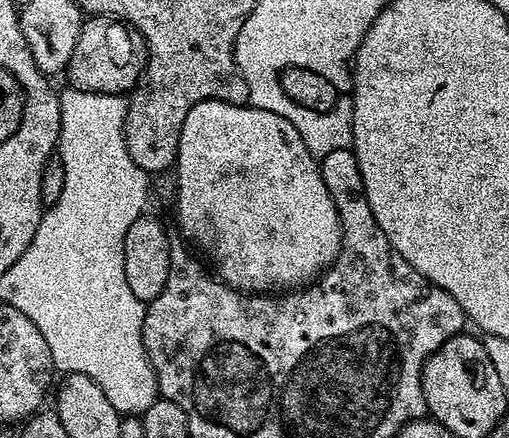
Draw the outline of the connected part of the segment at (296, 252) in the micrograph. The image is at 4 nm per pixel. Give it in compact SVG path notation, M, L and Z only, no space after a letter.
M203 100L195 104L186 114L186 122L180 127L178 154L174 165L176 172L176 216L180 219L180 228L189 236L193 245L197 244L210 259L216 263L215 271L225 284L245 294L284 294L289 290L300 290L313 283L327 272L328 267L340 253L342 230L340 215L334 206L334 198L326 190L326 182L320 173L320 160L306 148L302 135L286 118L270 114L270 110L253 108L248 104L227 104L221 100Z

